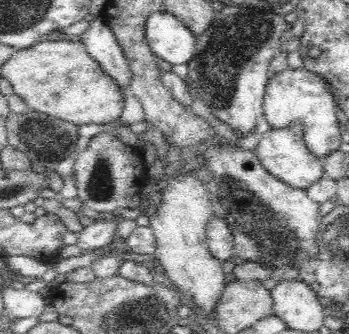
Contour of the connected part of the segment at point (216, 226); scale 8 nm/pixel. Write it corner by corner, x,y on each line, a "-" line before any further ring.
213,213
207,222
206,241
209,252
220,262
234,257
232,229
227,221

